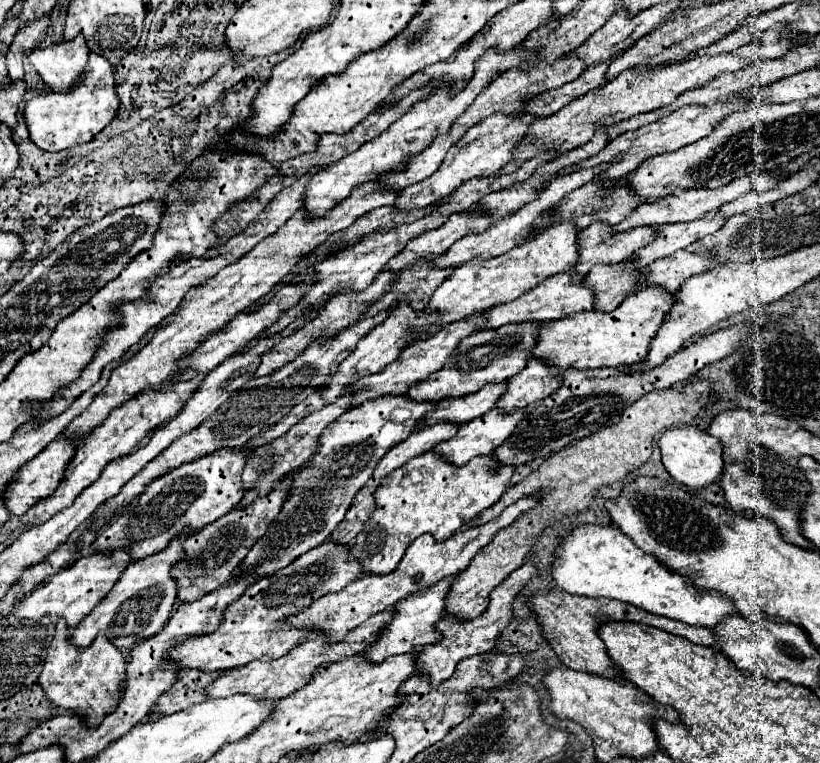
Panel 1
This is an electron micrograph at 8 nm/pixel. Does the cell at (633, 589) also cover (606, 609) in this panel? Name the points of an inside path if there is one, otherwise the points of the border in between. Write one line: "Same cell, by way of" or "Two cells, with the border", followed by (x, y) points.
Two cells, with the border (556, 587), (578, 596), (609, 598), (619, 600), (620, 602), (627, 602), (646, 612), (703, 628)

